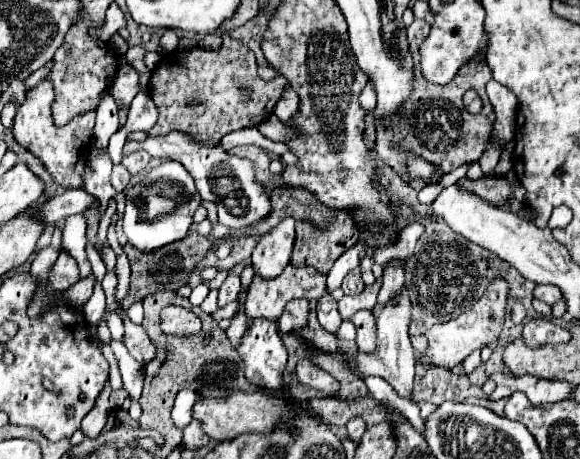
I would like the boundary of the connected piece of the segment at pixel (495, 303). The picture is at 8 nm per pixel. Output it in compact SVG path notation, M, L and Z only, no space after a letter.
M494 278L494 282L490 282L490 288L486 288L484 296L466 312L462 312L458 318L442 322L442 324L434 324L428 332L428 352L422 356L422 362L426 364L434 364L440 368L448 368L452 370L454 366L460 366L462 360L472 354L478 348L488 346L490 342L498 340L502 328L504 328L504 320L508 314L508 284L504 278Z

